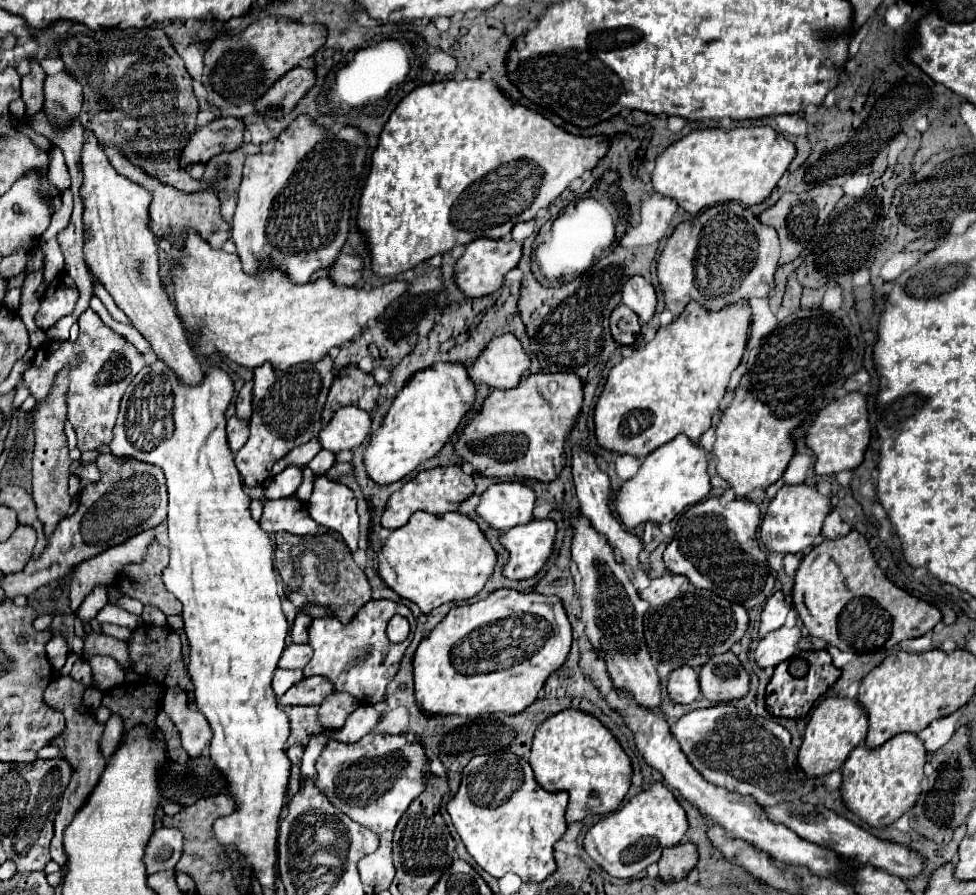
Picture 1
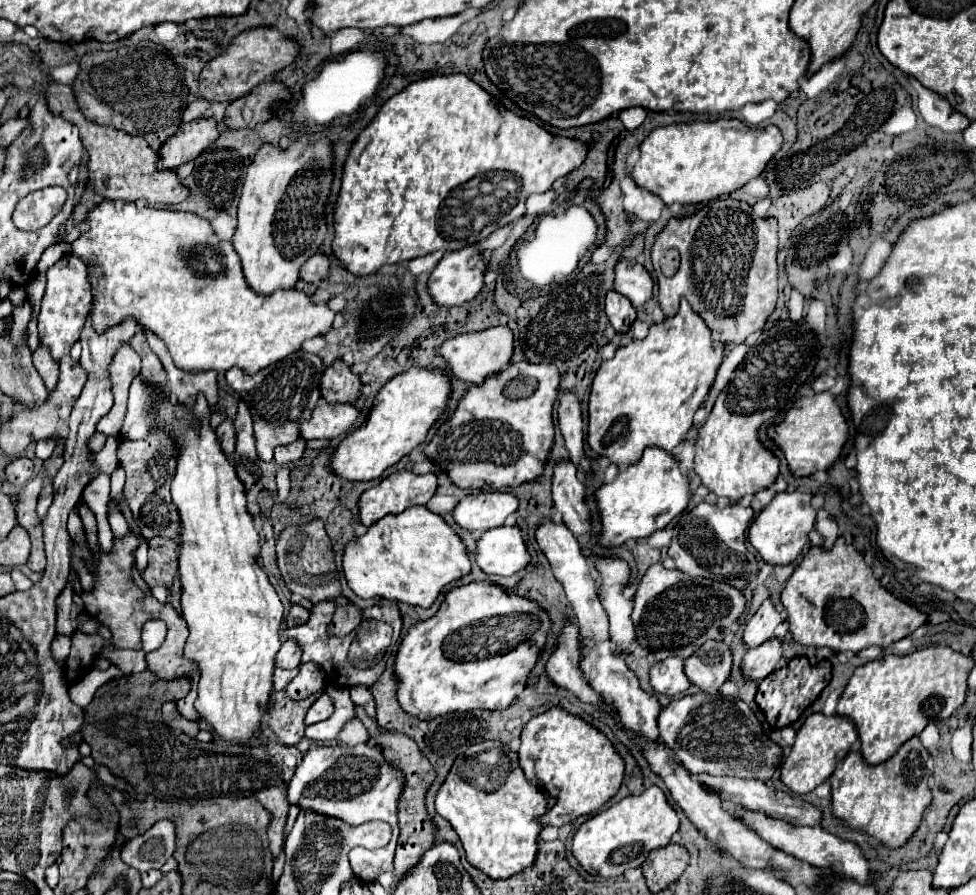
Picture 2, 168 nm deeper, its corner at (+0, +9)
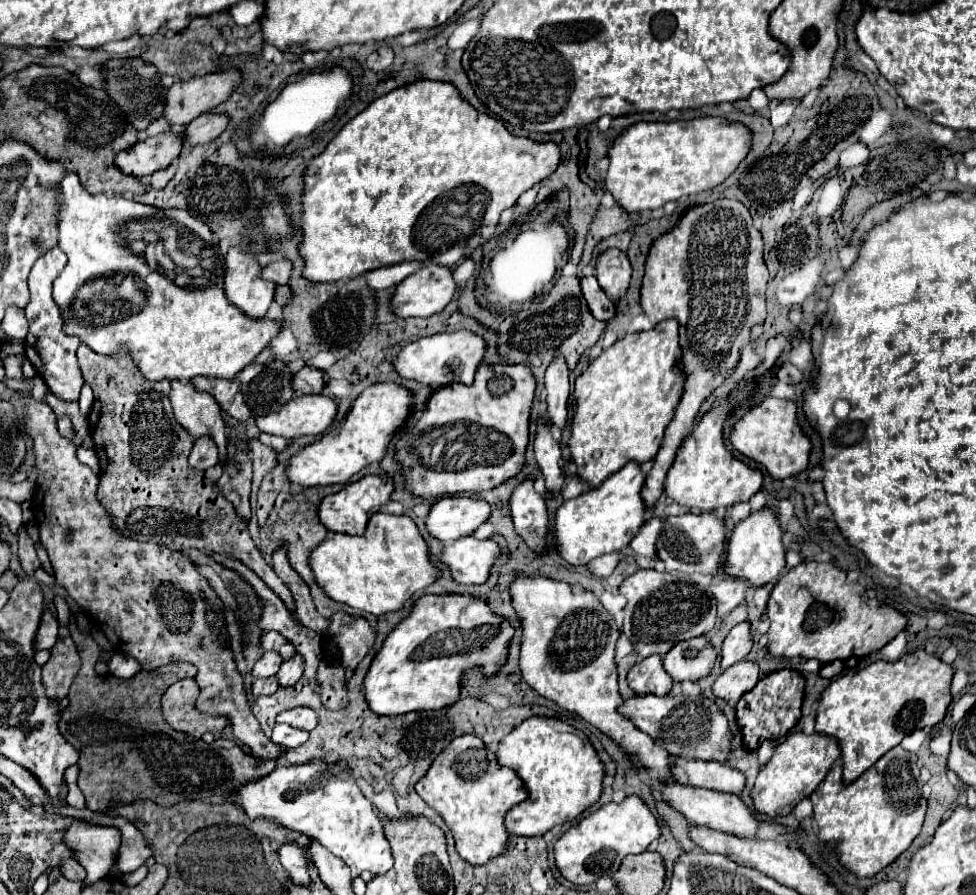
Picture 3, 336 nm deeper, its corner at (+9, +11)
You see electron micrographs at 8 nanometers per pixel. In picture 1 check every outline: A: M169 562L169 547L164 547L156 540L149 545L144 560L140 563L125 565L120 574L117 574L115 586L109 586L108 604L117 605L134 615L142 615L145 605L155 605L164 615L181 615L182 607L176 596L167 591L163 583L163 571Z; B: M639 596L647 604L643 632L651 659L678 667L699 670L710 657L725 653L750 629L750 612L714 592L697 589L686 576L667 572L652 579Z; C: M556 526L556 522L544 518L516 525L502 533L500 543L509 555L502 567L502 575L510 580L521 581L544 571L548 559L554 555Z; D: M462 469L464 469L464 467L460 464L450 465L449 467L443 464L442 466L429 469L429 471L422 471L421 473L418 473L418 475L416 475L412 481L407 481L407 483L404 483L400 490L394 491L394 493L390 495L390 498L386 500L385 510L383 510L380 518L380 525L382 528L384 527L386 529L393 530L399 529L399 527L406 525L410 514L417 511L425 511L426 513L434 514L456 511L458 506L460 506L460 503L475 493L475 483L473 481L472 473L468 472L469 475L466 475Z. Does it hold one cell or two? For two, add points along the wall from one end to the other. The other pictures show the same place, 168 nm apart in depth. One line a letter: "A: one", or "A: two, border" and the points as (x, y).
A: two, border (117, 604), (116, 598), (120, 594), (127, 594), (138, 599), (144, 605)
B: one
C: one
D: one

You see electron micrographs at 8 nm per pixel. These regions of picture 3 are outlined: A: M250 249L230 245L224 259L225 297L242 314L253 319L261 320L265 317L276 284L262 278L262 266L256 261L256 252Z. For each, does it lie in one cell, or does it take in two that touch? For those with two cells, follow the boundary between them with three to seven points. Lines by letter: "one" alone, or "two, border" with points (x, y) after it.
A: one

